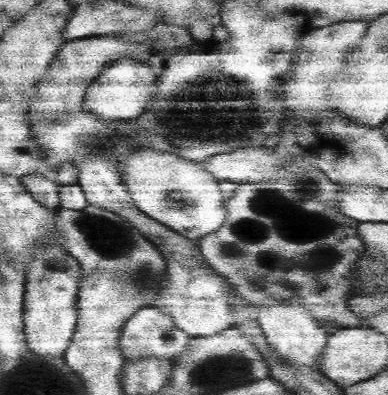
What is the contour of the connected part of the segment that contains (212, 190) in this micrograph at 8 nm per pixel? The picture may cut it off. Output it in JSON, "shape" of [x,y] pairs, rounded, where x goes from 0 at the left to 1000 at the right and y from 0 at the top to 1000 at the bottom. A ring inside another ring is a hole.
{"shape":[[[361,380],[351,390],[330,390],[320,405],[309,405],[304,435],[343,516],[381,549],[464,587],[469,597],[515,603],[572,572],[577,501],[562,481],[564,458],[521,415],[464,400],[438,385],[418,385],[418,380]],[[474,476],[495,476],[495,481],[485,481],[485,491],[515,486],[515,501],[495,506],[500,496],[490,496],[485,511],[448,506],[448,496]],[[443,486],[454,486],[454,491],[443,491]],[[526,527],[536,532],[536,542],[526,537]]]}

